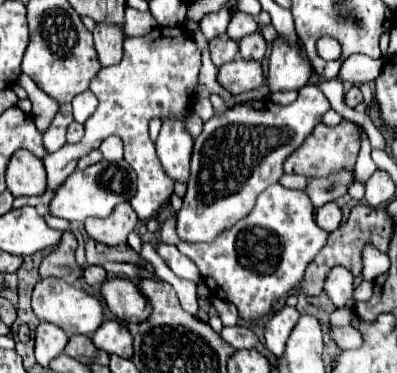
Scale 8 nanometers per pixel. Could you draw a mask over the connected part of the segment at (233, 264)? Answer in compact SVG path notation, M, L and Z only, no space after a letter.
M280 183L258 195L256 207L214 243L182 243L176 237L176 215L162 223L162 243L172 243L190 257L210 287L212 295L236 305L244 321L260 321L272 315L278 299L300 289L308 263L326 245L328 233L314 223L314 205L304 191L292 191Z

